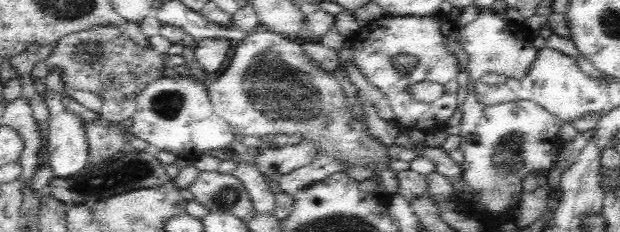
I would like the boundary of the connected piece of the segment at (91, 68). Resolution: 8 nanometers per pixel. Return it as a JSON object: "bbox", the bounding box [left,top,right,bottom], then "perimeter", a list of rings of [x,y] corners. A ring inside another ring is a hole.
{"bbox":[43,26,166,124],"perimeter":[[[91,26],[82,32],[61,36],[52,44],[52,52],[43,61],[49,71],[58,70],[65,90],[90,92],[100,96],[99,118],[120,124],[133,117],[135,96],[146,85],[162,77],[166,54],[154,48],[140,48],[115,26]]]}

